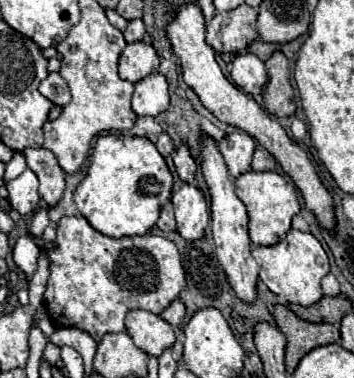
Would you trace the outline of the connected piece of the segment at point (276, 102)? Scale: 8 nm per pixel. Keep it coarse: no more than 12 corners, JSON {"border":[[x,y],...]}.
{"border":[[274,52],[266,60],[264,108],[272,116],[292,116],[296,102],[288,58]]}

